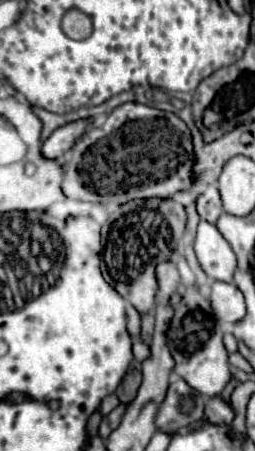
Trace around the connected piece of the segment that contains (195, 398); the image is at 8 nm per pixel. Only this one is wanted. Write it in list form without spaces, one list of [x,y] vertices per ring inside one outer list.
[[[176,379],[168,387],[168,395],[156,415],[156,427],[164,433],[176,433],[204,419],[204,399],[184,379]]]

